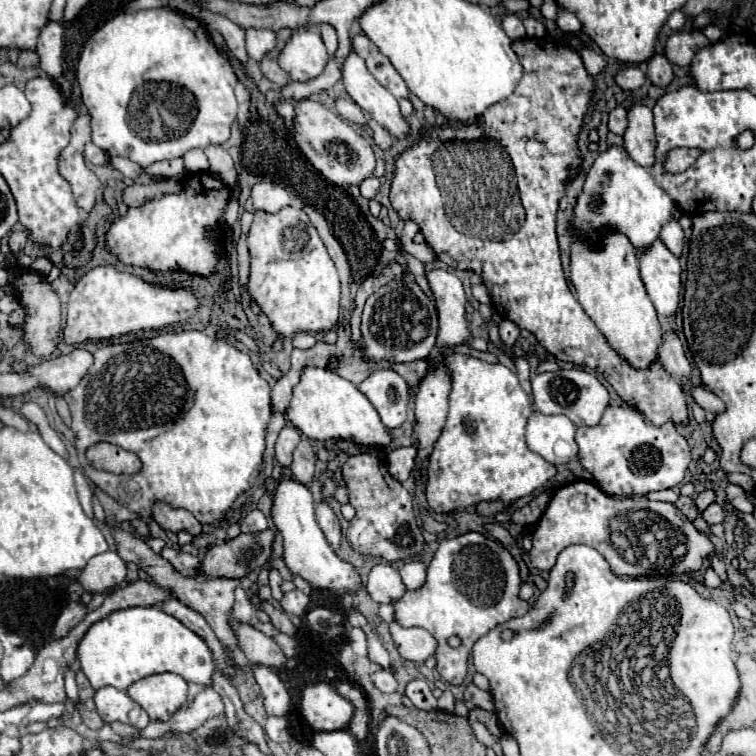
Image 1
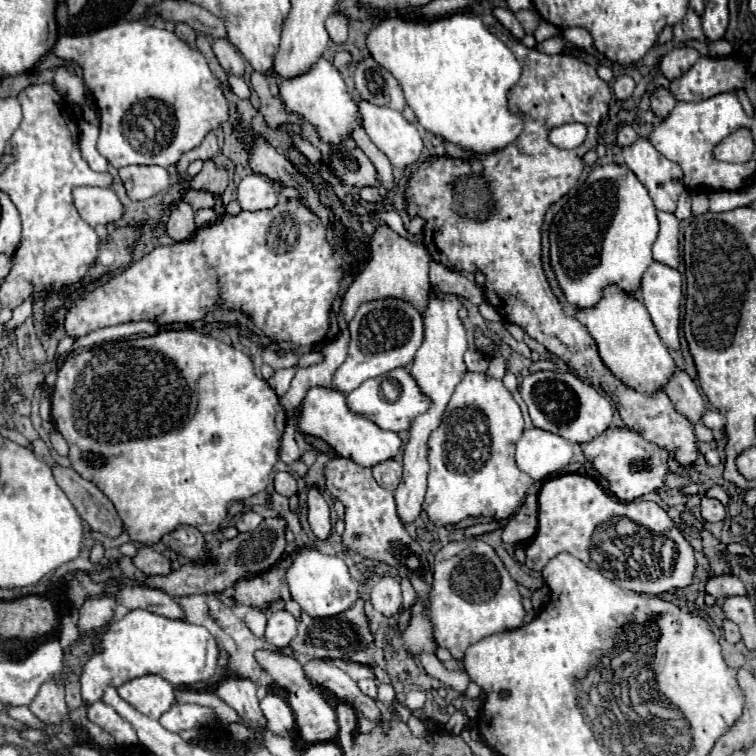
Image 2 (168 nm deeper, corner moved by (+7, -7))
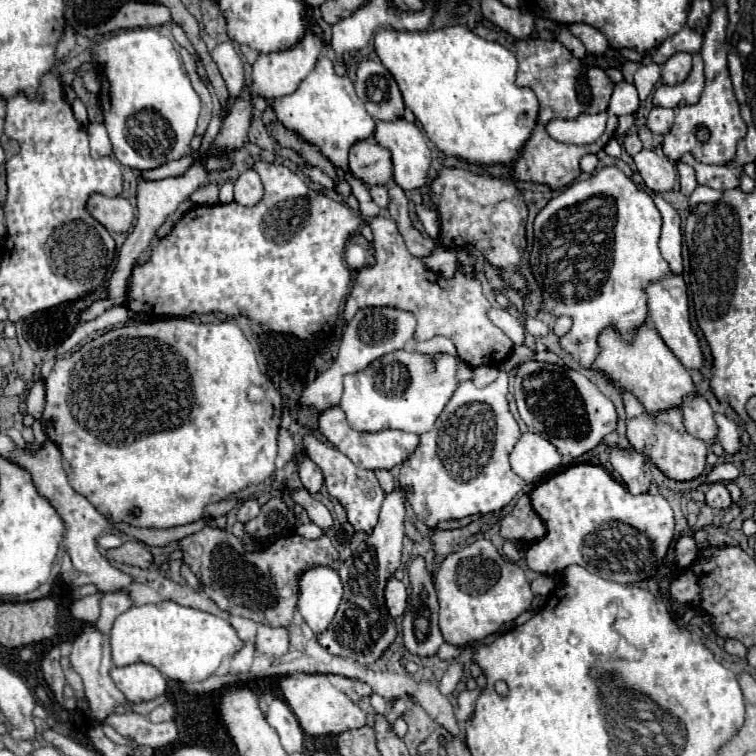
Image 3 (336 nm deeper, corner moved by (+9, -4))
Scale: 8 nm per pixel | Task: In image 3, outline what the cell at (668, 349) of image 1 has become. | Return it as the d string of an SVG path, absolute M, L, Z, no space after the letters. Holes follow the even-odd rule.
M690 393L684 397L680 409L684 415L684 427L688 429L688 433L692 433L694 437L710 445L716 439L716 425L714 425L714 417L708 401L698 393Z

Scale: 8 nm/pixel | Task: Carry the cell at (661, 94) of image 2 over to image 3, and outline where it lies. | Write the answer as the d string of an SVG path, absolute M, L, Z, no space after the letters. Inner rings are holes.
M652 107L648 121L646 121L648 129L658 135L668 133L672 123L674 123L674 109L666 109L666 107Z

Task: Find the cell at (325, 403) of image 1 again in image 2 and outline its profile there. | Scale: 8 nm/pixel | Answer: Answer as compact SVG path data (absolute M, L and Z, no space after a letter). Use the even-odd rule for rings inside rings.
M312 388L304 402L300 404L300 418L298 418L298 430L304 434L312 434L328 442L342 458L354 460L360 466L376 466L384 460L396 458L396 454L402 448L402 438L396 432L388 432L378 428L374 422L356 416L346 406L346 396L332 388Z

